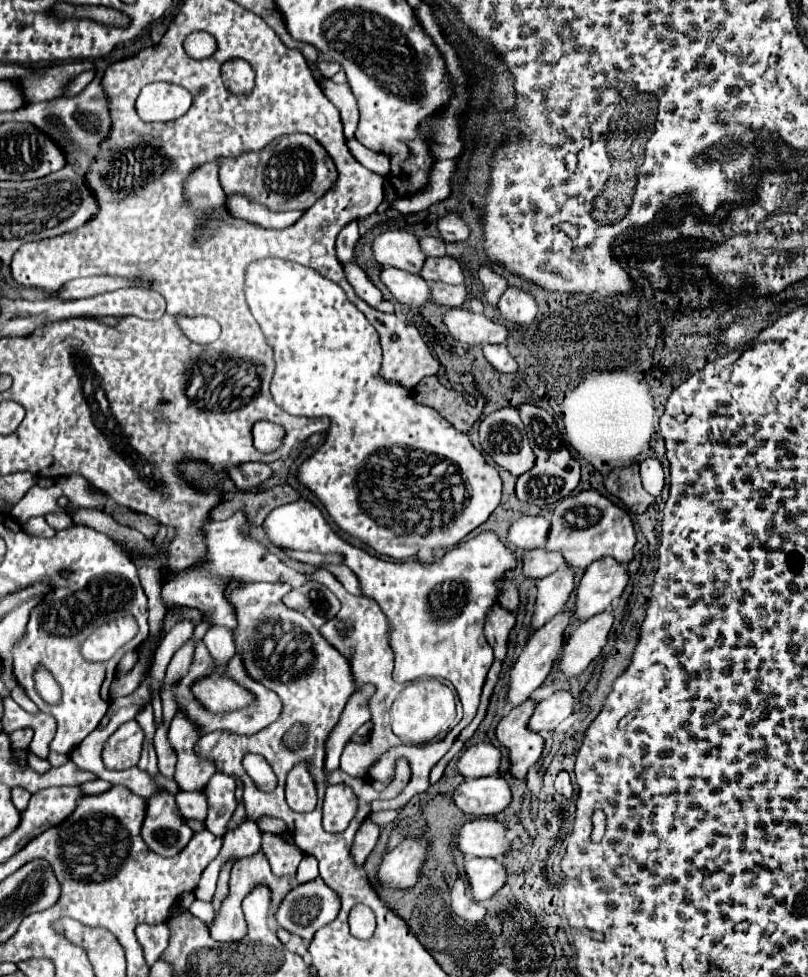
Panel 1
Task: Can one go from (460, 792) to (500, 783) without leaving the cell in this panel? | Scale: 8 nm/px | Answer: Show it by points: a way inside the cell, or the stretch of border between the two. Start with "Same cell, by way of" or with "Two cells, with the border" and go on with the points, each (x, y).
Same cell, by way of (480, 785)

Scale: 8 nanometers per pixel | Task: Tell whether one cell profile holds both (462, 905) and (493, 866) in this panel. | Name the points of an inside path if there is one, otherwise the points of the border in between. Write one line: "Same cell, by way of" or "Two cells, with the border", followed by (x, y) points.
Two cells, with the border (466, 877), (466, 880), (468, 880), (469, 888), (471, 890), (472, 898), (480, 903), (485, 903)

